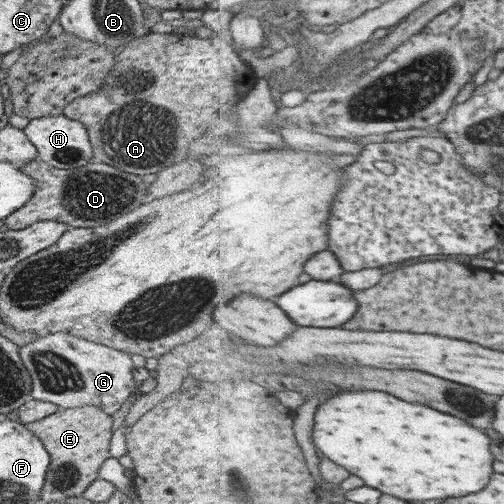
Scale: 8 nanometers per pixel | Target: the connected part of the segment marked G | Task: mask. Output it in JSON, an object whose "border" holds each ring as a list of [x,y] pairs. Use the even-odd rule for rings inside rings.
{"border":[[[57,331],[41,336],[19,347],[18,356],[31,380],[30,397],[62,409],[90,404],[111,415],[121,408],[132,390],[137,390],[135,381],[132,381],[135,367],[130,355],[69,333]]]}

